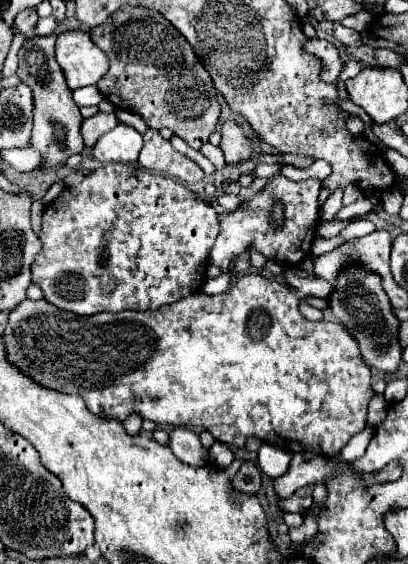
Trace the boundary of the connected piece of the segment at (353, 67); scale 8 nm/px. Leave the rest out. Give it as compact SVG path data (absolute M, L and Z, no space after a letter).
M350 59L350 61L344 63L344 69L342 69L342 73L340 73L340 85L342 85L342 91L346 91L346 89L344 89L344 81L350 79L350 77L354 77L360 69L362 69L362 65L360 65L360 61L356 61L356 59Z

